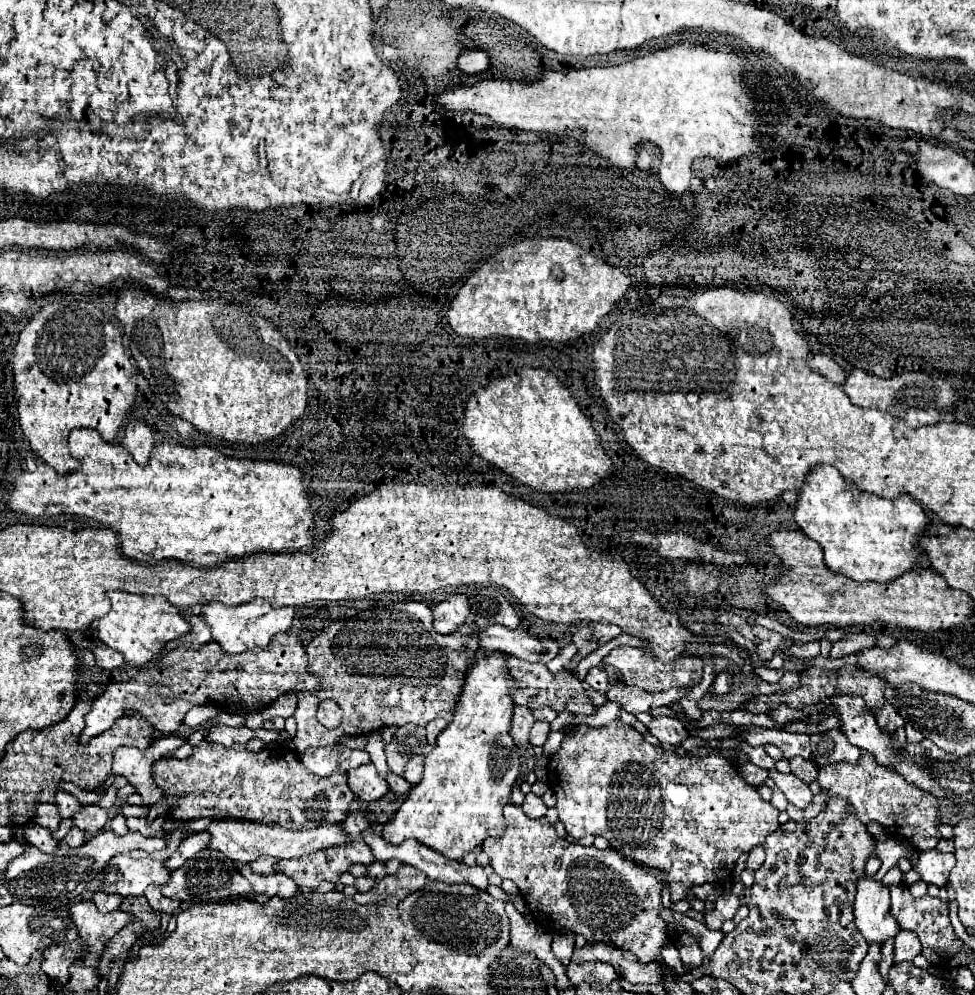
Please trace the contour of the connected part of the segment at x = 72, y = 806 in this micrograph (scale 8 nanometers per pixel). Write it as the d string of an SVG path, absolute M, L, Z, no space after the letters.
M59 791L56 793L55 805L57 806L61 819L71 818L83 805L70 793Z

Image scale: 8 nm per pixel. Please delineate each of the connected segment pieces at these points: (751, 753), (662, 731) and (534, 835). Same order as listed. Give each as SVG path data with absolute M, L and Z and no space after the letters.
M744 744L738 747L738 750L742 753L746 753L746 755L748 755L748 759L750 759L754 765L760 765L760 767L766 767L766 769L772 769L772 767L774 767L772 757L768 757L768 755L766 755L766 751L763 746L753 748L748 744Z
M656 717L650 721L648 725L650 735L654 735L660 743L670 743L670 745L680 745L684 739L687 739L690 734L680 719L676 717Z
M506 805L504 817L508 825L504 835L486 839L482 851L486 849L490 865L502 879L510 879L516 883L536 923L540 923L544 929L546 925L550 929L570 929L572 933L584 935L588 943L608 941L620 949L632 951L640 963L650 963L660 957L662 945L670 943L670 935L666 921L658 917L658 911L662 907L660 901L662 885L654 875L648 875L646 871L638 869L632 861L624 859L614 849L600 851L596 847L582 847L566 839L560 839L556 835L554 825L550 825L546 819L528 819L522 813L522 807Z

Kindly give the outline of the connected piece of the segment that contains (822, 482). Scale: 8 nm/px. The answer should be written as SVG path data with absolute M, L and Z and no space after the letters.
M818 465L806 473L794 509L796 525L824 551L830 571L854 581L894 581L918 561L918 537L926 533L926 513L910 497L882 499L850 485L832 465Z

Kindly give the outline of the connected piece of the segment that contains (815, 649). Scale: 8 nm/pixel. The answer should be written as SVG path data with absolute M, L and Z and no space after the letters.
M810 641L810 643L794 643L786 655L790 657L796 657L796 659L806 659L806 661L812 661L820 655L820 641Z

